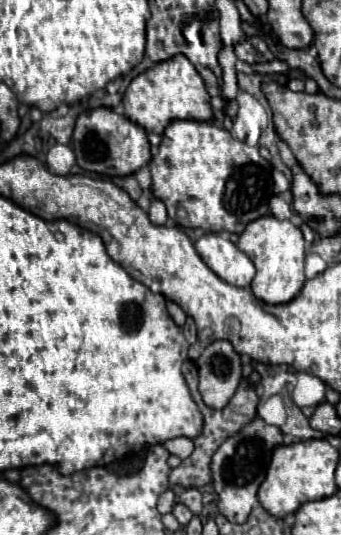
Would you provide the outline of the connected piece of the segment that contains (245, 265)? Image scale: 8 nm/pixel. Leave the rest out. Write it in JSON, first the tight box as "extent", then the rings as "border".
{"extent":[194,233,256,287],"border":[[[206,233],[194,243],[202,261],[224,281],[236,287],[250,287],[256,269],[254,263],[230,241],[218,233]]]}

